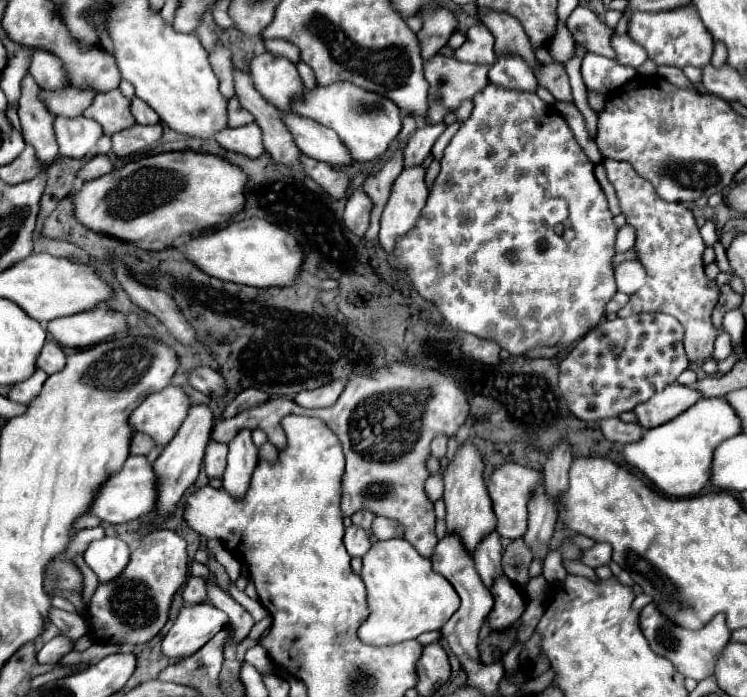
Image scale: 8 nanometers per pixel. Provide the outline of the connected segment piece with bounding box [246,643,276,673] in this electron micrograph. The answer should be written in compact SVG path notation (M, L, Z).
M256 643L254 647L250 647L246 651L246 661L252 663L260 673L276 673L276 669L270 665L270 659L268 659L266 649L260 643Z

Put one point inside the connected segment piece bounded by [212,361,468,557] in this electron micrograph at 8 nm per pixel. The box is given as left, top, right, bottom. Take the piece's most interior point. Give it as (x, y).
(385, 421)

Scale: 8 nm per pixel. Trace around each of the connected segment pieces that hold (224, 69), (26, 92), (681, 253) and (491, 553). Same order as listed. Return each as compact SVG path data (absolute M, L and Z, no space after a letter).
M218 43L214 53L210 53L210 63L214 67L214 73L220 79L220 93L226 99L234 97L234 85L232 85L232 79L234 79L232 69L234 69L234 65L232 65L232 55L230 55L230 51L226 47L222 47L222 43Z
M30 75L22 81L22 97L20 97L18 117L22 123L22 135L28 145L34 147L40 163L50 167L58 157L58 145L54 141L54 115L38 101L38 85Z
M604 159L604 169L608 181L614 185L616 197L620 201L622 215L626 217L626 225L636 231L636 255L642 267L646 269L644 285L630 295L630 301L618 311L620 317L628 317L634 313L660 311L672 315L684 327L684 347L686 357L690 361L708 359L714 349L716 337L722 333L722 327L714 327L712 311L718 303L718 285L710 281L704 273L702 253L706 249L696 219L692 211L682 203L662 201L650 181L638 177L630 165L616 159Z
M490 533L474 551L474 566L482 583L490 589L494 579L502 577L502 545L500 545L500 537L498 533Z

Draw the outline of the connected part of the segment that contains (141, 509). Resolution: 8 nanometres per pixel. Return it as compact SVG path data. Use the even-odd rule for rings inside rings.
M140 455L140 457L128 457L122 471L110 477L110 481L106 481L106 485L100 489L100 495L94 499L92 513L106 523L126 523L152 513L156 509L154 507L156 503L158 503L158 489L156 489L154 467L152 463L148 463L144 455ZM142 495L146 499L142 499Z

